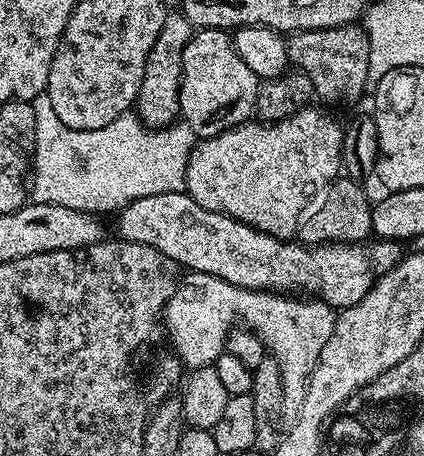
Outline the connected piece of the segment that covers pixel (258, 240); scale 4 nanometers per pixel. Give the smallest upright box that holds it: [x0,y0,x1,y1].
[116,190,404,311]

